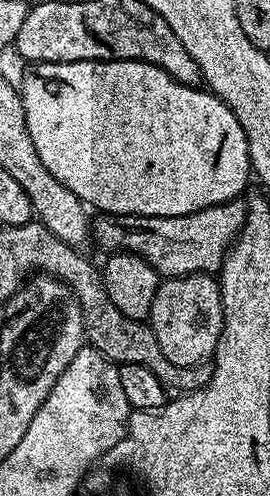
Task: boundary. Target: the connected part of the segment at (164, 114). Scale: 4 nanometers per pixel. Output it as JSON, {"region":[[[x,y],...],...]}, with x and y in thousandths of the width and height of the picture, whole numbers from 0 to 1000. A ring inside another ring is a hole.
{"region":[[[389,119],[359,123],[274,123],[270,127],[126,127],[100,137],[107,143],[93,147],[89,161],[70,161],[67,181],[74,185],[74,202],[89,214],[96,228],[96,252],[111,260],[111,284],[126,284],[126,300],[141,300],[141,317],[156,317],[156,333],[170,333],[170,341],[204,357],[230,373],[244,373],[244,381],[259,381],[259,389],[274,389],[296,399],[296,407],[330,419],[359,417],[359,427],[393,433],[552,433],[556,438],[674,438],[704,429],[733,429],[767,417],[789,417],[811,409],[856,409],[893,399],[889,391],[904,385],[904,375],[919,369],[919,353],[937,351],[933,325],[919,319],[919,278],[896,260],[896,252],[881,244],[881,236],[867,236],[867,228],[848,216],[826,208],[811,192],[789,192],[781,181],[752,179],[726,171],[667,167],[652,159],[633,159],[596,135],[578,135],[567,127],[530,127],[522,119]]]}

